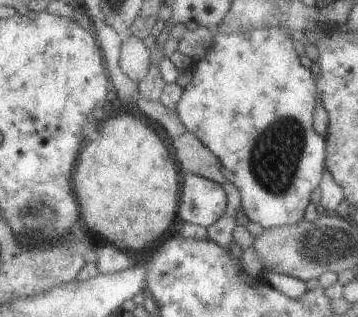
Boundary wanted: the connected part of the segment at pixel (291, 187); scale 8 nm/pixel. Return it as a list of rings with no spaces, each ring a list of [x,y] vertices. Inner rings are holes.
[[[217,26],[212,27],[213,43],[207,55],[199,61],[193,62],[193,77],[191,83],[183,89],[179,102],[176,105],[176,111],[181,123],[185,126],[186,131],[193,133],[197,139],[219,158],[221,171],[225,179],[231,181],[241,196],[242,209],[249,221],[258,223],[263,229],[270,227],[283,227],[301,221],[305,214],[305,209],[310,203],[311,193],[319,187],[324,169],[324,159],[326,156],[325,138],[313,129],[313,115],[315,107],[319,102],[320,83],[315,69],[307,68],[299,61],[299,56],[295,52],[295,40],[298,39],[299,33],[287,31],[286,27],[260,27],[257,29],[239,30],[235,33],[221,33]]]

